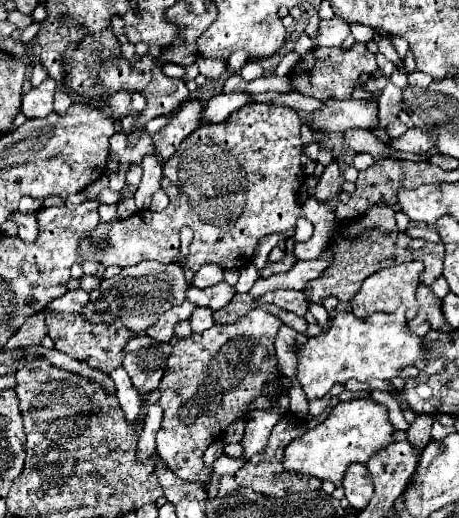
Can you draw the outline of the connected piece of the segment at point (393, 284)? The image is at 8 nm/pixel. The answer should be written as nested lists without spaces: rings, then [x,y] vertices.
[[[409,261],[409,263],[401,263],[401,265],[395,265],[395,267],[389,267],[389,269],[381,269],[373,275],[369,275],[359,293],[351,299],[351,305],[353,305],[353,313],[359,317],[359,319],[367,319],[369,315],[381,311],[381,313],[393,313],[399,305],[405,305],[407,307],[407,321],[411,321],[415,315],[417,315],[417,299],[415,299],[415,289],[419,285],[419,273],[423,271],[423,263],[421,261]]]

